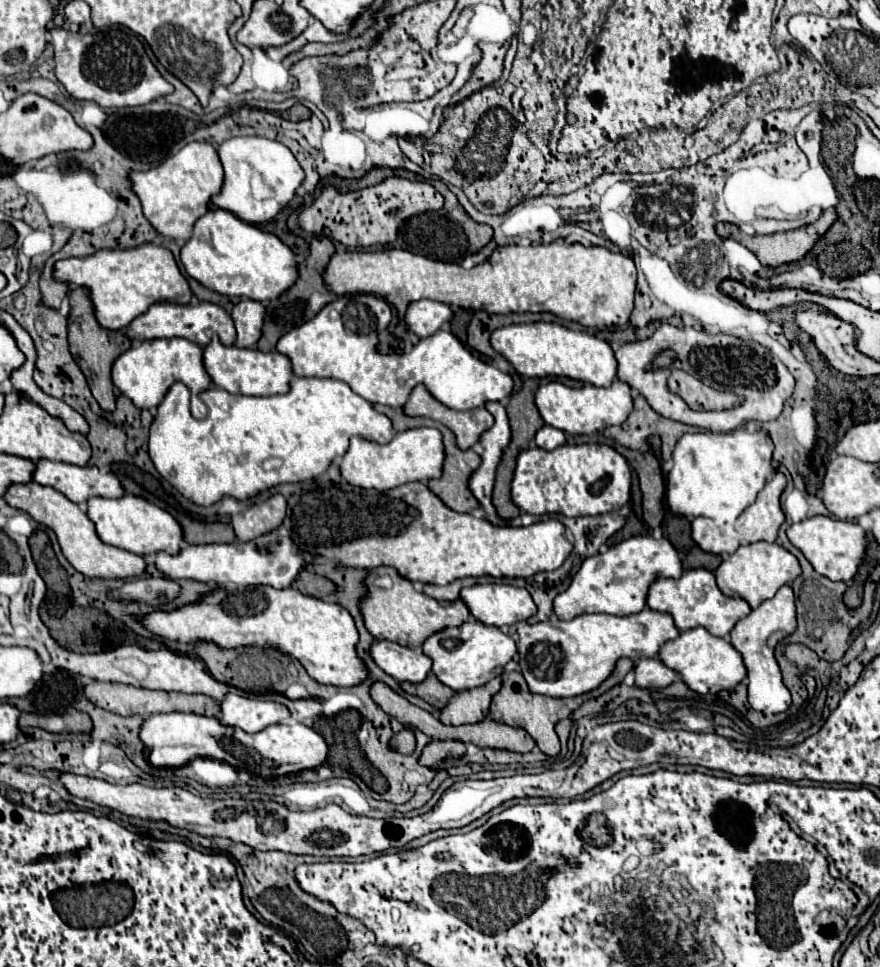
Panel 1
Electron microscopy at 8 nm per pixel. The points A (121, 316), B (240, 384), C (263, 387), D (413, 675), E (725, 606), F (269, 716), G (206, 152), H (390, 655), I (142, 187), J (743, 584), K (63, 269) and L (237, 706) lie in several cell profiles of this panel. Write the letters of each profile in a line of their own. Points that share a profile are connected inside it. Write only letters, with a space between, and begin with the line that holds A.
A K
B C
D H
E
F L
G I
J

